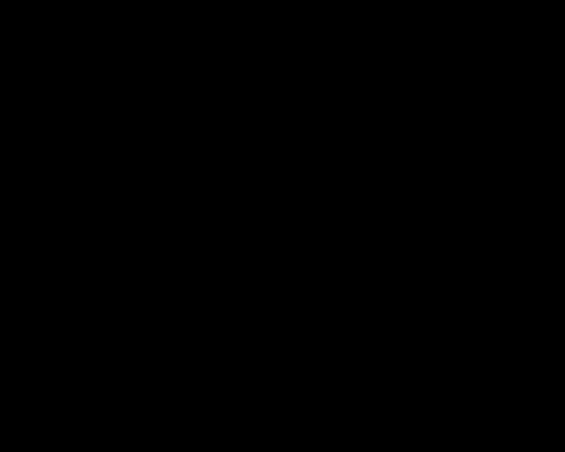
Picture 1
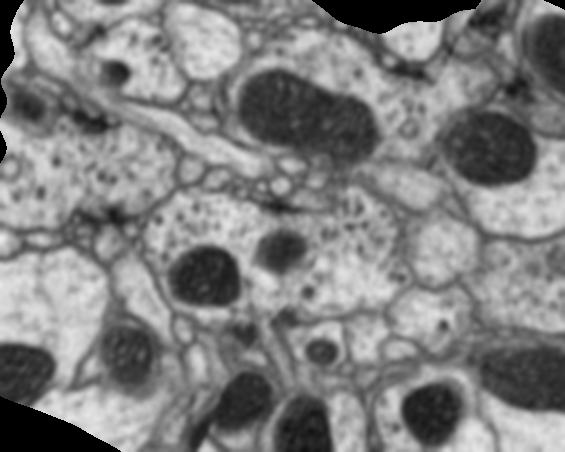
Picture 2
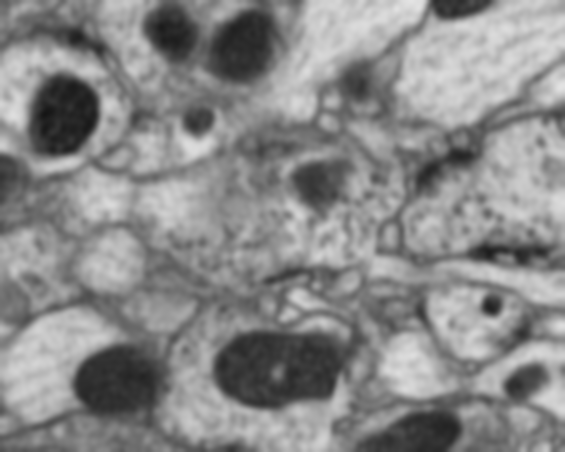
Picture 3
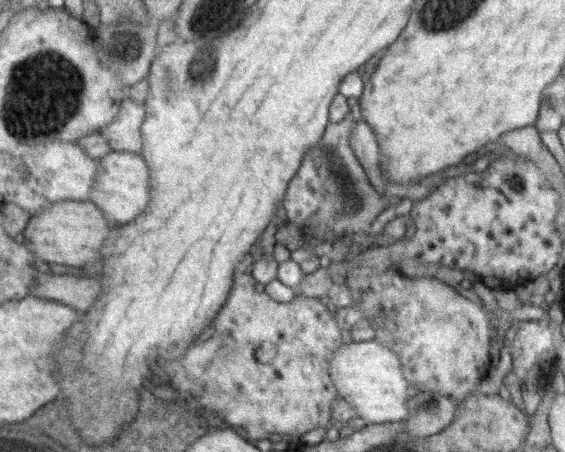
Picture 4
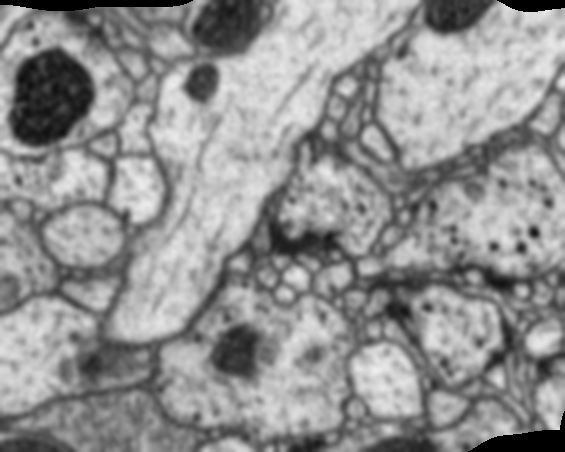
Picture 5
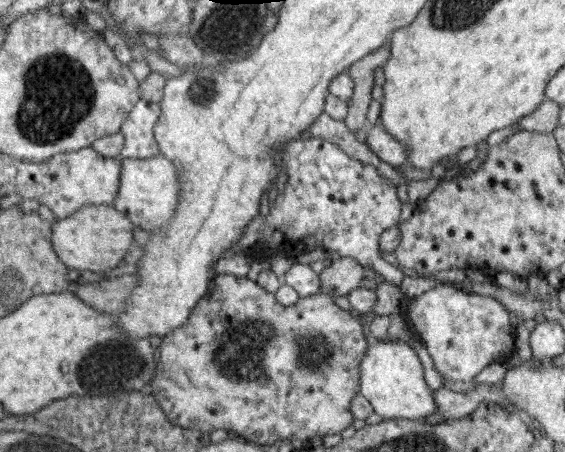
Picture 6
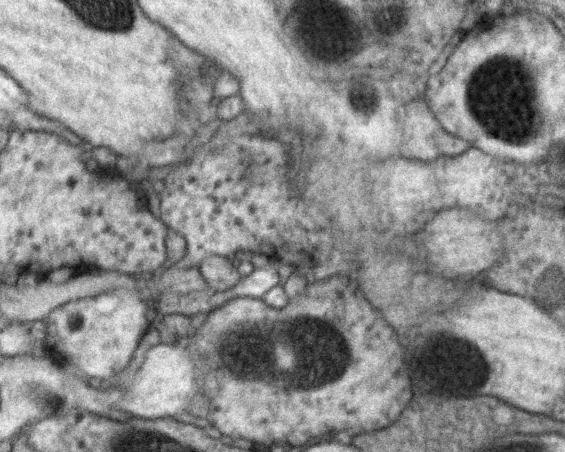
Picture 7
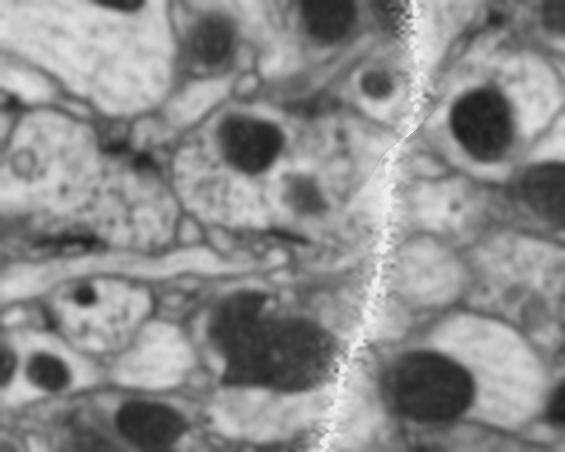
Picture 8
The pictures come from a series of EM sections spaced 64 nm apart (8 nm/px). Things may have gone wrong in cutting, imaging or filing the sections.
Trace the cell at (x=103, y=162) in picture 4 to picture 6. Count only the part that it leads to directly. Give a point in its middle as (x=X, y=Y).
(x=150, y=195)

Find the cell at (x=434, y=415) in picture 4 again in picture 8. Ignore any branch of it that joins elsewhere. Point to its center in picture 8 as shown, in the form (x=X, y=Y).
(x=27, y=365)

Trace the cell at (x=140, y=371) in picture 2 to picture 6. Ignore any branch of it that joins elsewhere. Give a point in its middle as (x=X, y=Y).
(x=363, y=73)

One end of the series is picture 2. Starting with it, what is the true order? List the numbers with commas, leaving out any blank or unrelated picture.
2, 8, 3, 7, 6, 5, 4

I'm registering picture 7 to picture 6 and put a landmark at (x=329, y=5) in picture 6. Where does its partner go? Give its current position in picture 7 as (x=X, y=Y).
(x=235, y=5)

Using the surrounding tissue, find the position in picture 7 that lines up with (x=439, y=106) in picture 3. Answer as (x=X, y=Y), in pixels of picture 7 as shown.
(x=127, y=121)

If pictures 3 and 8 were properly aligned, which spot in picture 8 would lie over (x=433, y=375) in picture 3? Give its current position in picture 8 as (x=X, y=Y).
(x=144, y=366)

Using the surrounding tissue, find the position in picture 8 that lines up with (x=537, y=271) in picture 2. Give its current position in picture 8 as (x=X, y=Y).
(x=518, y=294)

